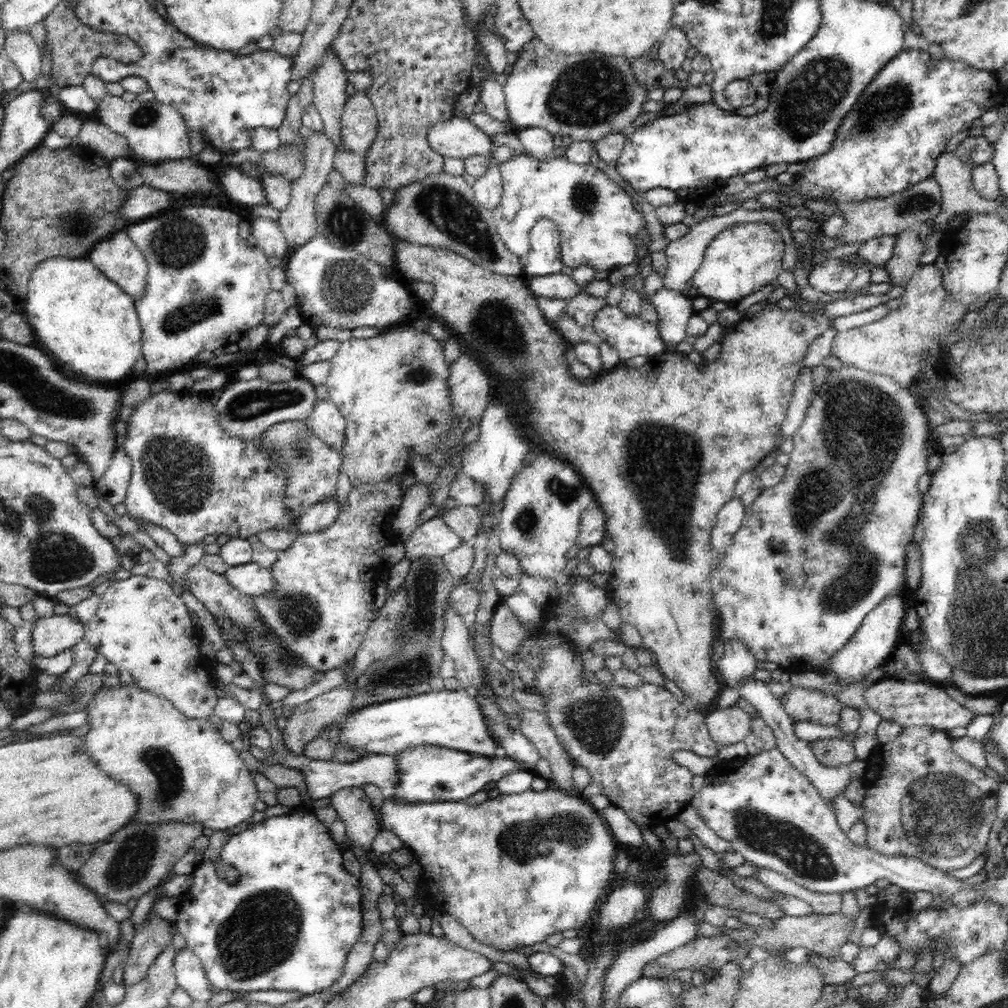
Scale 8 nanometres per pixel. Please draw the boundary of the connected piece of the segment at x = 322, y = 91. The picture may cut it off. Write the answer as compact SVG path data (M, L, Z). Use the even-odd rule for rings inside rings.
M331 44L321 60L322 64L318 65L316 76L312 80L314 81L312 84L313 103L320 111L326 137L333 142L337 152L340 152L340 150L344 151L340 120L348 98L345 91L348 84L348 72L331 48Z

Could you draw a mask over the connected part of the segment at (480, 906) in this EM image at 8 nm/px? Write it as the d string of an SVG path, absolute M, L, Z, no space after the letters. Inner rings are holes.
M547 788L544 791L534 791L534 789L526 790L526 792L520 792L518 794L513 795L507 795L500 793L497 797L490 799L488 798L483 803L479 805L470 805L464 801L454 801L454 802L435 802L435 803L406 803L402 801L398 801L396 799L392 799L392 794L387 795L386 799L384 800L382 804L382 826L380 829L388 832L394 832L398 838L400 838L400 841L404 843L404 846L410 850L410 853L414 855L414 859L416 859L416 863L419 864L422 868L422 878L421 883L424 889L426 890L426 893L432 894L432 898L440 904L443 910L447 910L449 914L451 914L468 932L476 938L477 941L480 941L480 943L484 945L488 945L490 947L493 947L499 951L510 951L514 950L516 946L532 946L532 944L536 944L536 942L545 942L546 938L550 936L550 934L556 934L556 932L564 932L564 930L577 930L578 928L582 928L582 926L586 925L586 922L588 918L591 918L592 913L594 913L594 908L596 908L596 904L598 904L598 900L600 900L600 896L602 896L602 893L606 888L608 888L608 884L610 884L611 881L615 878L615 871L614 871L614 858L616 857L618 846L617 846L617 840L615 839L615 836L613 835L613 832L609 828L609 825L607 822L602 818L600 812L598 812L593 805L590 804L590 802L587 800L586 797L581 796L570 796L562 791L560 789L556 788Z

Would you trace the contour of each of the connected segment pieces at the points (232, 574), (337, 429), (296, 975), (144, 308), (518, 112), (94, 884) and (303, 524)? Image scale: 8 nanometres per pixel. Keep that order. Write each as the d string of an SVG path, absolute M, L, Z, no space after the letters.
M254 561L240 566L230 566L225 577L228 582L242 594L250 596L266 596L274 592L274 577L270 569L262 568Z
M316 400L309 420L310 428L320 439L334 447L340 454L340 458L342 458L346 425L340 410L330 401Z
M299 808L283 816L265 819L253 828L242 830L226 842L219 859L236 868L238 882L228 884L216 872L214 862L201 862L192 873L194 882L179 898L180 911L175 922L178 932L184 937L186 949L192 950L202 962L207 981L218 991L233 990L234 992L252 992L256 990L280 990L280 992L300 992L314 994L330 988L344 974L348 954L354 944L360 940L363 931L363 896L360 880L351 876L344 868L344 850L332 839L330 828L326 827L315 816L314 812Z
M198 202L182 208L172 208L160 216L128 224L126 232L144 255L148 265L146 288L135 309L142 328L142 357L146 370L135 379L157 379L180 372L200 352L213 352L220 347L237 344L246 334L263 323L265 298L272 290L268 257L240 238L238 224L242 218L222 206Z
M532 37L521 48L518 56L513 64L512 72L507 76L507 82L503 86L503 93L505 96L507 113L509 121L512 126L520 129L528 128L544 128L548 130L552 135L558 135L561 137L572 137L573 141L594 141L598 142L610 134L618 134L622 132L624 128L630 125L630 123L636 118L638 114L642 112L642 104L648 99L647 88L637 83L637 79L632 72L630 60L625 56L602 56L602 54L572 54L570 56L562 53L556 53L550 50L549 46L546 46L539 38Z
M129 823L120 828L107 842L94 848L88 861L78 870L79 877L96 896L126 904L130 898L138 899L158 887L174 864L193 848L194 841L204 834L203 831L201 823Z
M335 494L316 504L310 504L310 508L306 508L306 512L299 518L297 532L308 534L308 532L318 532L322 528L328 528L338 518L338 512L340 507Z

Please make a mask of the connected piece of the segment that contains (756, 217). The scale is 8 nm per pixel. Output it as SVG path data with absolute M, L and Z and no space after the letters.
M739 206L730 212L730 214L724 214L724 216L708 217L689 228L689 231L682 236L682 238L670 241L665 248L664 254L667 258L667 267L665 277L663 278L663 286L677 293L693 296L694 292L690 286L690 278L694 276L696 270L702 262L704 252L706 252L706 246L710 244L711 240L714 240L714 236L718 236L718 232L734 226L734 224L744 224L744 222L764 222L773 226L780 226L789 223L786 217L782 216L782 213L773 211L771 209L758 209L747 210L744 207Z

